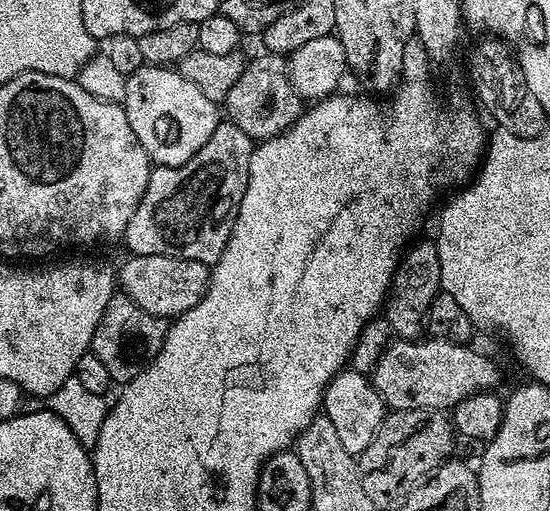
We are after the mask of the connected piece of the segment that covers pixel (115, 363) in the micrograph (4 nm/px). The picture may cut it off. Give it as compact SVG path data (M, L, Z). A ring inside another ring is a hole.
M114 294L110 302L106 302L106 310L102 310L90 350L101 360L102 366L106 366L113 382L123 386L130 383L160 353L168 326L169 321L165 317L146 314L146 310L142 310L142 306L128 296Z

